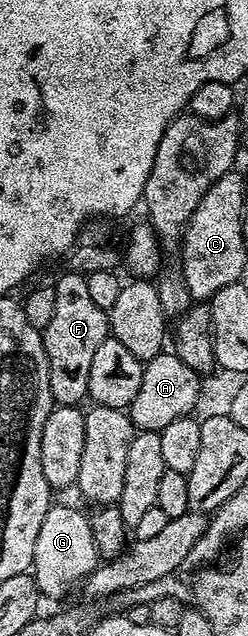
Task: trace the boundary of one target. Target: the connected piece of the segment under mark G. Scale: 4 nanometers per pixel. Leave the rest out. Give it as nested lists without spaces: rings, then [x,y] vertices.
[[[49,506],[46,513],[46,521],[42,521],[42,529],[38,529],[38,541],[34,545],[34,561],[30,568],[31,574],[36,580],[41,596],[45,600],[60,599],[68,595],[72,590],[79,588],[87,579],[88,574],[98,565],[96,546],[94,545],[94,533],[87,514],[83,515],[76,507]]]

